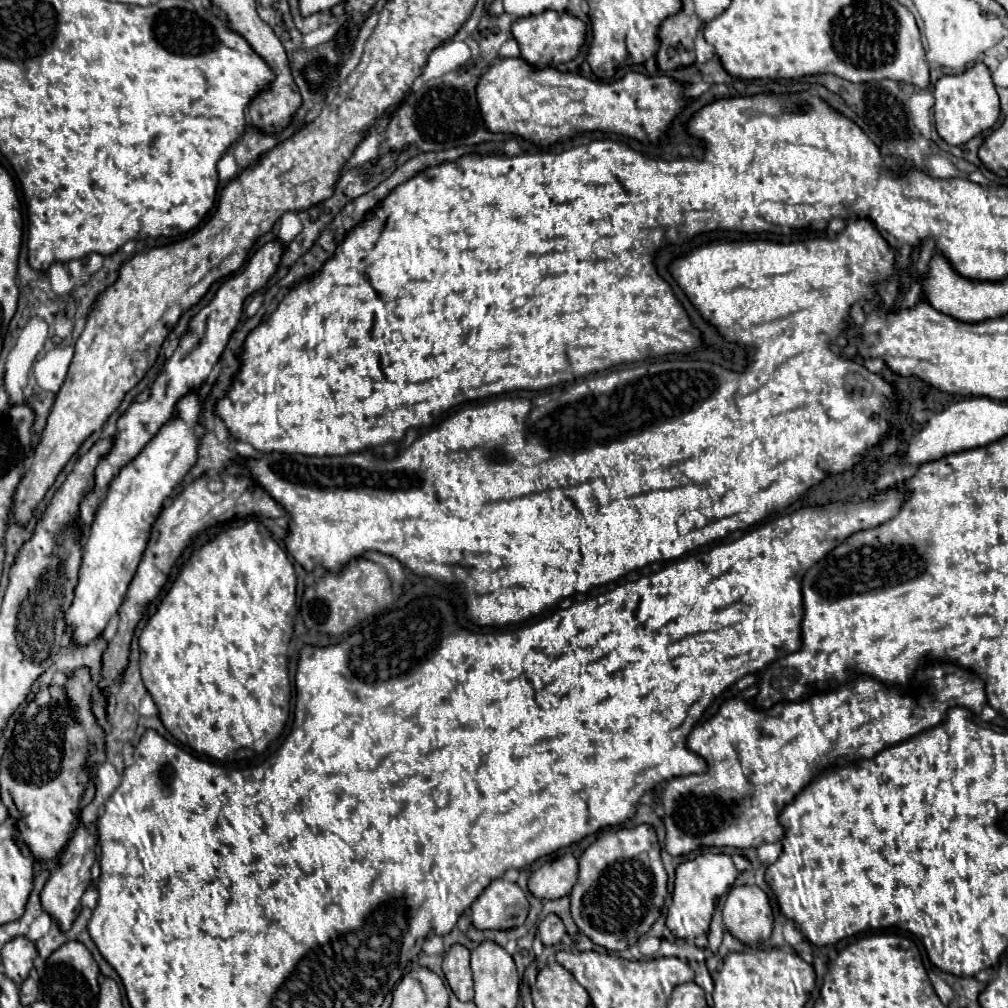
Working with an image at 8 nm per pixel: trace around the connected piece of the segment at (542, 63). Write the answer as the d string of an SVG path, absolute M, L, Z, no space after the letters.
M542 12L538 16L518 18L512 24L512 36L520 46L520 58L526 60L532 68L556 68L558 64L570 62L580 52L586 36L586 26L582 20L574 18L568 12Z

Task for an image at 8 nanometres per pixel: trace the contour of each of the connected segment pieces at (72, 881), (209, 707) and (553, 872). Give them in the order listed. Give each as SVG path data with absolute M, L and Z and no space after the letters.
M80 824L76 830L74 830L74 834L72 834L72 838L70 838L70 842L68 842L68 846L64 848L64 852L60 854L60 862L58 862L58 868L56 868L56 872L48 878L48 882L46 882L46 886L44 886L44 892L40 894L40 900L42 900L42 908L60 924L60 928L64 928L64 930L68 930L70 926L72 926L72 922L74 922L74 918L78 916L78 912L76 912L76 908L80 908L80 898L82 898L82 894L84 894L84 890L90 886L90 866L94 864L94 860L96 860L96 856L98 856L98 836L94 836L90 830L88 830L88 826L84 826L84 824Z
M248 520L242 526L218 532L208 544L196 548L192 556L188 558L188 562L180 568L176 580L172 582L172 588L166 592L166 596L158 604L156 614L148 618L138 638L140 672L142 672L144 686L160 710L160 720L164 722L166 730L178 742L214 760L228 760L228 758L248 758L252 754L262 754L268 748L268 744L274 742L282 734L284 724L290 714L290 680L288 680L288 670L286 670L286 652L288 652L288 640L294 632L292 626L294 626L296 613L296 583L292 562L288 560L286 552L278 546L272 532L260 520Z
M564 854L552 862L540 866L528 880L528 890L536 898L562 898L568 896L578 878L578 860L572 854Z

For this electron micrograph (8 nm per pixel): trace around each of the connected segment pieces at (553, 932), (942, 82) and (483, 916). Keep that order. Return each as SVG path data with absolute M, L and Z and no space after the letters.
M548 914L540 924L538 924L538 936L542 940L544 946L554 946L562 940L562 936L566 934L566 928L562 924L562 920L556 914Z
M974 64L970 70L954 76L942 76L934 86L934 122L940 138L950 146L966 144L980 132L990 130L1000 116L1000 98L992 84L990 70Z
M494 880L472 904L472 922L480 930L508 930L524 924L528 900L516 882Z

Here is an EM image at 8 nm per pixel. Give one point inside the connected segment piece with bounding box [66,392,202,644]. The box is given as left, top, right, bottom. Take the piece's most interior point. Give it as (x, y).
(117, 539)

